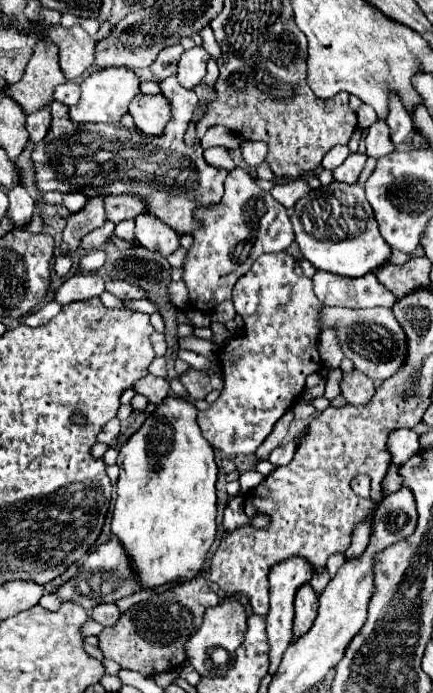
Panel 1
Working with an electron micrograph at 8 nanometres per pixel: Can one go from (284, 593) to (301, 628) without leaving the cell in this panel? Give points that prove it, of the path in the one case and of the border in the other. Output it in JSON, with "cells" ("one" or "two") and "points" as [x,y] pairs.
{"cells":"two","points":[[295,636],[293,631],[295,595],[296,592],[302,587],[302,584],[310,583]]}

